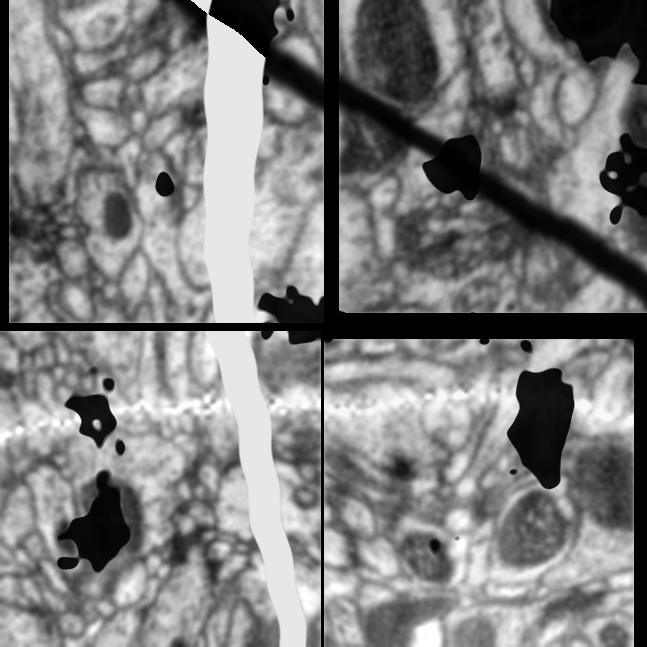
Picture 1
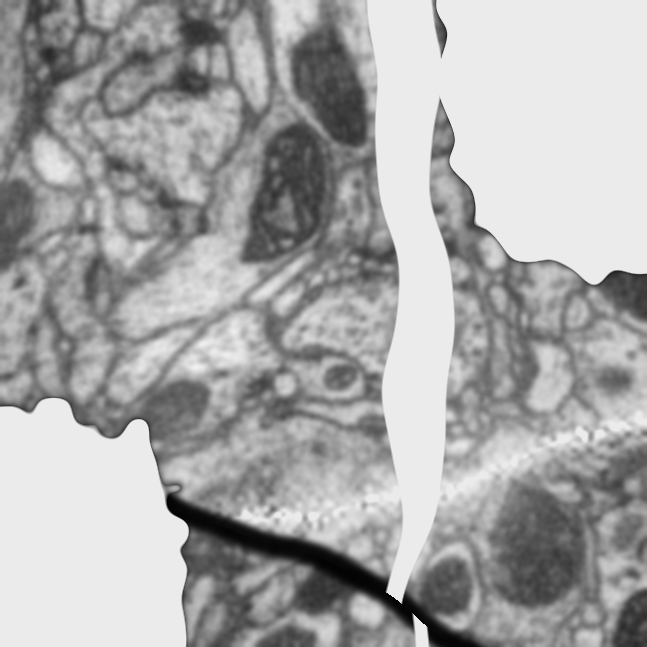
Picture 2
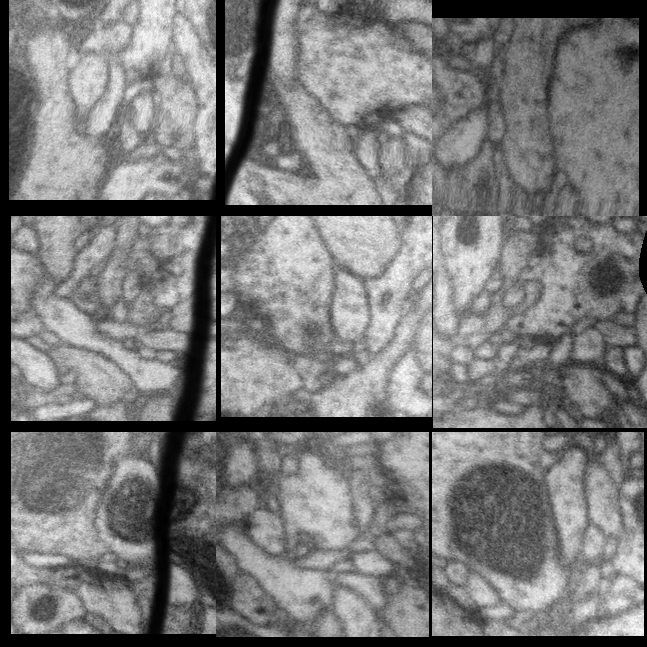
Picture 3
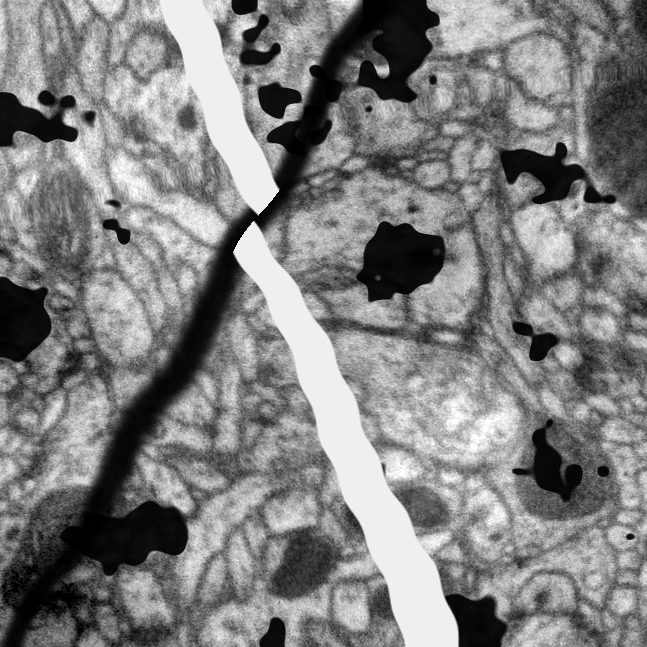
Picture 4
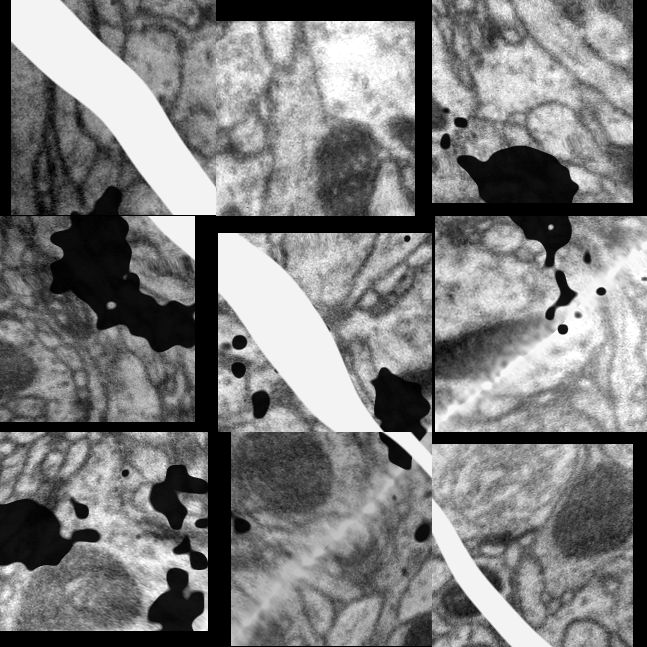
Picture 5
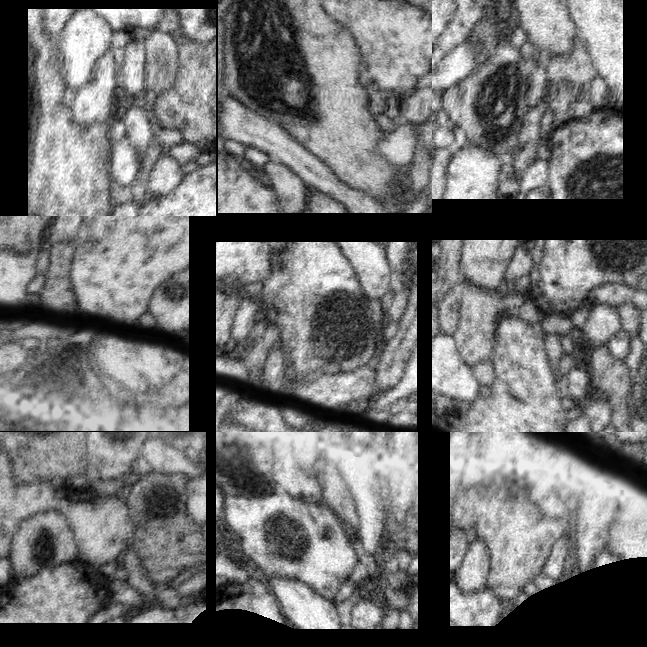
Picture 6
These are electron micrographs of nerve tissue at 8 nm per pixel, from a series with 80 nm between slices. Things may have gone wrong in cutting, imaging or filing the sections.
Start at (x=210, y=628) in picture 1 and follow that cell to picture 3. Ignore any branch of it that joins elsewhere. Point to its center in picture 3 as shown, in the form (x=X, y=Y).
(x=361, y=632)

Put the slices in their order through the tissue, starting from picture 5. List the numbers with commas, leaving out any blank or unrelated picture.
5, 4, 6, 2, 3, 1

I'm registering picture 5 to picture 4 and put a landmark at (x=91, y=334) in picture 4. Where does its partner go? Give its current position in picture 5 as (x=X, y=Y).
(x=98, y=387)

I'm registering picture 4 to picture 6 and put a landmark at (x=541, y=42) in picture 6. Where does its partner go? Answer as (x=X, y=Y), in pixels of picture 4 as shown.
(x=24, y=145)

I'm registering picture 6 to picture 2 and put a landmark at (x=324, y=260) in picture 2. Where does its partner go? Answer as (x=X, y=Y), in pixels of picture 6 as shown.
(x=241, y=132)

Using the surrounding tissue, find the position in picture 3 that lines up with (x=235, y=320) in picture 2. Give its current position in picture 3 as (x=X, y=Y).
(x=296, y=239)

